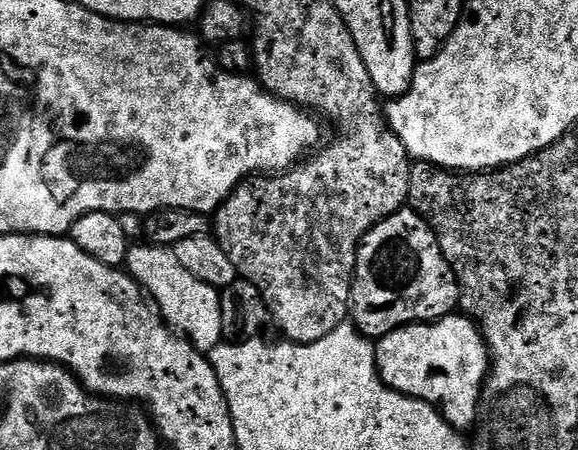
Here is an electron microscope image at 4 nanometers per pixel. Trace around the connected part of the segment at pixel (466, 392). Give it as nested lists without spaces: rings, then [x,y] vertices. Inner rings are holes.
[[[451,316],[439,318],[436,322],[420,322],[413,326],[402,326],[377,339],[374,348],[374,359],[378,365],[378,374],[385,386],[390,386],[400,394],[409,398],[418,398],[434,407],[448,425],[459,432],[477,423],[480,413],[480,399],[486,375],[492,369],[490,351],[481,329],[471,319],[465,316]]]

